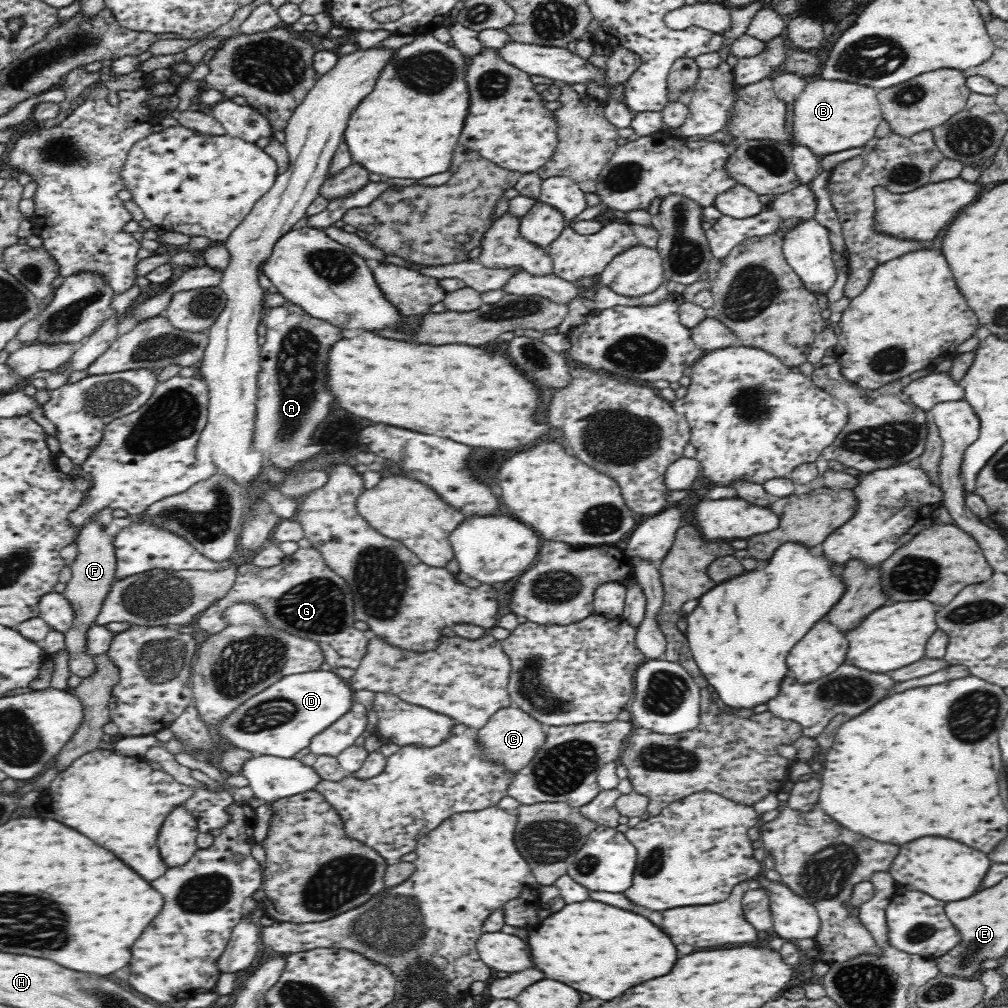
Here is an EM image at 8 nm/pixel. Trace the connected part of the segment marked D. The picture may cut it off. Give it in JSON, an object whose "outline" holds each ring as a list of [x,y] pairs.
{"outline":[[[320,669],[289,674],[222,717],[216,732],[232,746],[254,755],[292,758],[304,750],[314,736],[348,712],[354,699],[354,690],[342,672]]]}

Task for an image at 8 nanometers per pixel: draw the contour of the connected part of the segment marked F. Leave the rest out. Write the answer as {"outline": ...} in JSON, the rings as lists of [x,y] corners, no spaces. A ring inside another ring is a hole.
{"outline":[[[89,520],[82,527],[78,528],[75,534],[77,555],[70,565],[72,578],[66,584],[63,592],[68,602],[74,607],[74,624],[65,632],[65,651],[70,655],[70,671],[72,671],[72,674],[77,674],[81,677],[92,674],[96,669],[93,658],[85,655],[85,634],[90,628],[91,622],[98,616],[102,603],[115,582],[115,536],[108,534],[106,529],[98,520]]]}

